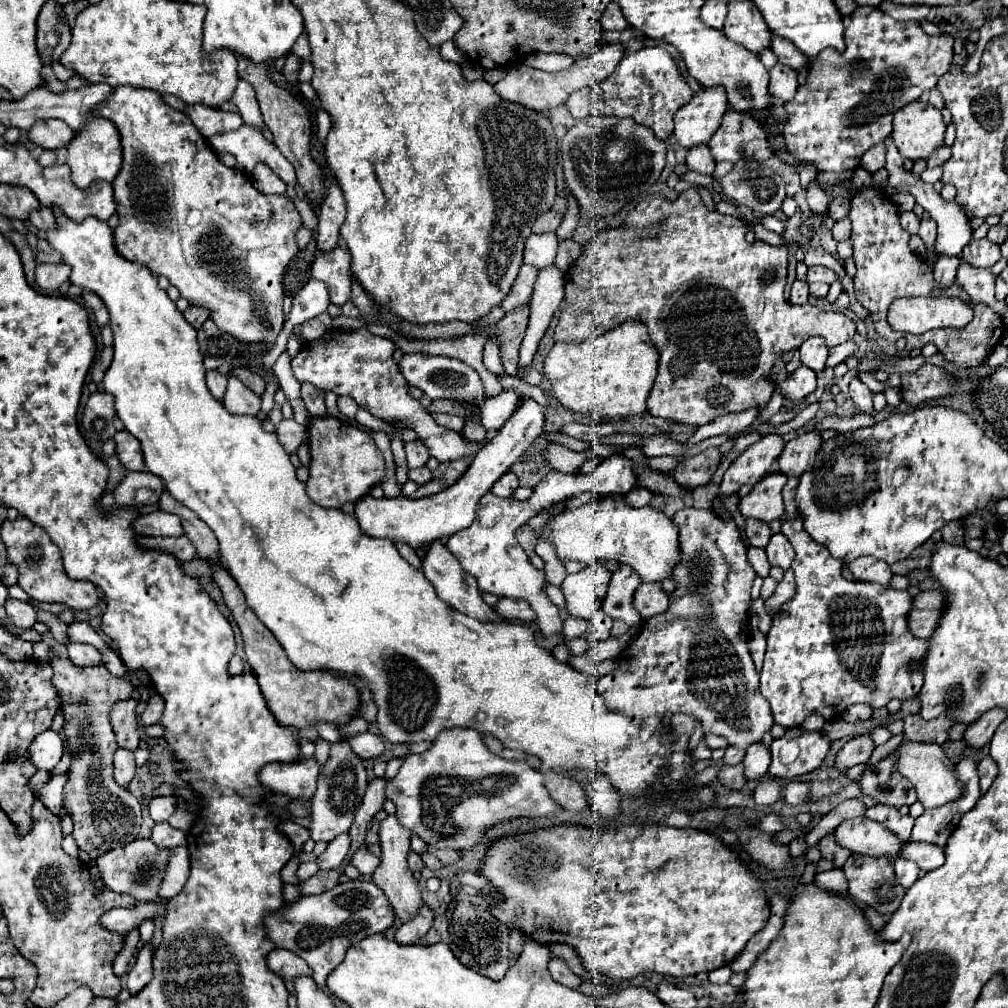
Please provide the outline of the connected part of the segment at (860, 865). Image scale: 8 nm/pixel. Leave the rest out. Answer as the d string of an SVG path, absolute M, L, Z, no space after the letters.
M853 853L843 873L849 881L849 895L869 907L875 907L883 915L893 915L905 895L905 889L897 883L893 863L889 859L873 859Z

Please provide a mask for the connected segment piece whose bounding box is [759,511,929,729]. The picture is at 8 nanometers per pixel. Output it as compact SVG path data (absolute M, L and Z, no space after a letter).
M799 511L791 513L791 515L781 515L781 531L785 533L785 537L791 541L793 549L795 549L795 559L791 563L791 571L795 575L795 585L797 585L797 591L795 595L781 605L781 609L773 615L773 621L771 621L771 629L767 633L767 653L765 653L765 663L763 663L763 669L761 669L761 695L769 701L771 705L771 711L773 711L773 717L775 717L775 723L785 727L785 729L791 729L791 727L799 727L811 713L817 713L821 715L823 719L833 719L833 717L839 717L849 705L853 703L867 703L871 707L883 707L887 705L891 699L911 699L915 697L921 687L923 687L923 673L921 673L921 667L915 667L913 663L921 663L929 651L929 641L925 639L917 639L913 637L913 633L909 631L909 623L907 623L907 615L911 611L911 603L913 603L913 597L909 591L895 591L891 587L883 587L879 583L857 583L857 581L847 581L843 575L841 575L841 569L843 569L843 561L841 559L835 559L831 557L831 553L827 551L827 547L821 547L819 543L815 543L813 539L809 539L809 533L803 531L803 517Z

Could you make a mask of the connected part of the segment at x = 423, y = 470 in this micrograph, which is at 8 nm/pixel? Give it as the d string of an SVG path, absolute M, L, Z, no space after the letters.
M423 466L417 469L411 469L408 477L418 485L423 485L432 479L432 472L426 466Z

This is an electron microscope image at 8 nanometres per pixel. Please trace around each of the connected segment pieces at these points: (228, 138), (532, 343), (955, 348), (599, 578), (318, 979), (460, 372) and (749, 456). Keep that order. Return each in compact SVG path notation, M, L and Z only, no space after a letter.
M241 125L235 131L229 133L219 133L207 139L207 143L217 151L217 153L231 153L237 157L237 169L251 173L257 163L265 163L273 169L277 177L281 177L287 185L295 185L295 169L293 165L281 155L281 151L269 143L261 129L251 127L251 125Z
M549 265L539 271L535 281L535 289L531 295L531 317L525 339L521 343L521 357L517 377L523 379L521 371L533 365L533 357L537 353L537 345L551 323L553 313L559 309L565 295L565 273L557 265Z
M975 303L973 311L975 311L975 317L967 325L967 335L965 335L965 329L955 329L955 331L953 329L933 329L933 331L927 331L923 335L905 335L905 341L907 341L905 351L909 353L917 347L921 349L927 343L935 343L939 347L939 351L945 355L945 359L951 361L957 367L957 371L961 371L961 373L965 373L967 369L975 369L975 367L985 365L985 359L987 359L989 351L995 345L999 345L1005 325L1003 325L1001 317L995 311L991 311L991 307L985 305L985 303Z
M593 561L579 573L567 575L561 585L567 601L567 613L589 619L601 607L609 581L611 573L601 561Z
M357 879L343 881L335 889L329 889L325 895L309 895L297 903L291 903L283 911L269 915L265 927L273 943L303 957L315 971L315 983L325 987L327 975L345 959L347 949L369 935L385 933L393 925L393 919L395 913L385 893L373 881Z
M405 353L399 361L399 371L407 379L411 387L421 389L431 399L453 399L453 401L465 401L465 403L483 403L483 383L479 379L479 373L465 365L463 361L451 359L451 357L433 357L425 353Z
M767 435L761 437L757 443L749 445L725 471L721 489L717 493L717 499L723 501L725 497L737 495L743 485L753 485L761 477L769 473L769 467L783 451L783 437L779 435Z

